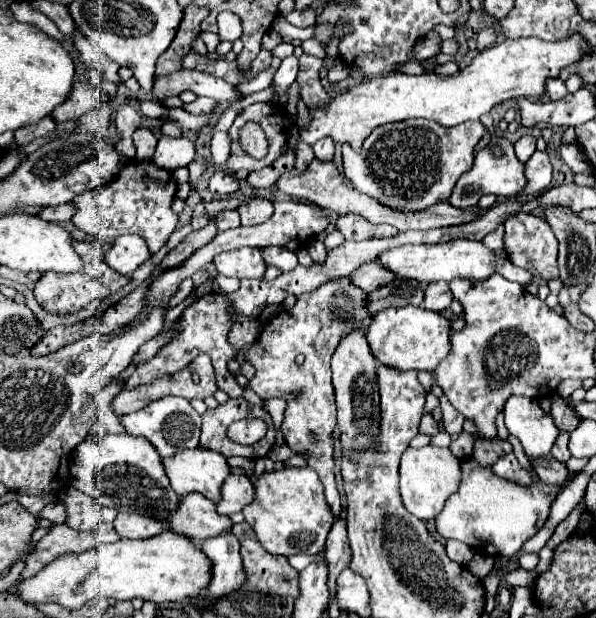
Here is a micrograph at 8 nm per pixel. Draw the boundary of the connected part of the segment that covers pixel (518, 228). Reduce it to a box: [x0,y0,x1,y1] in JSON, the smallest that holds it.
[503,213,559,281]

